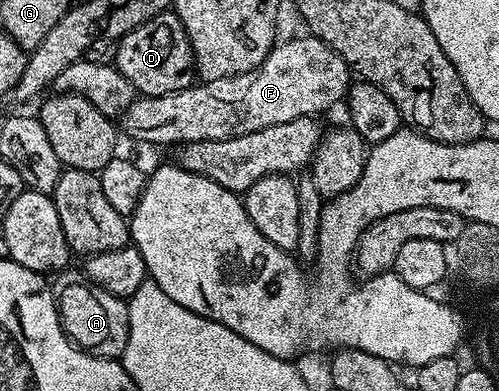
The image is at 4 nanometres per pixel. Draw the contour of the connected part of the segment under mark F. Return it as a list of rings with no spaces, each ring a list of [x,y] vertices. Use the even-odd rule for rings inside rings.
[[[303,36],[281,41],[262,60],[256,70],[245,74],[230,74],[227,78],[214,78],[207,84],[193,84],[184,90],[170,92],[162,96],[137,96],[125,108],[118,119],[118,126],[136,142],[149,142],[152,146],[176,146],[202,140],[230,140],[274,124],[286,124],[290,120],[320,116],[323,110],[331,108],[335,102],[343,103],[350,85],[350,68],[320,38]]]

